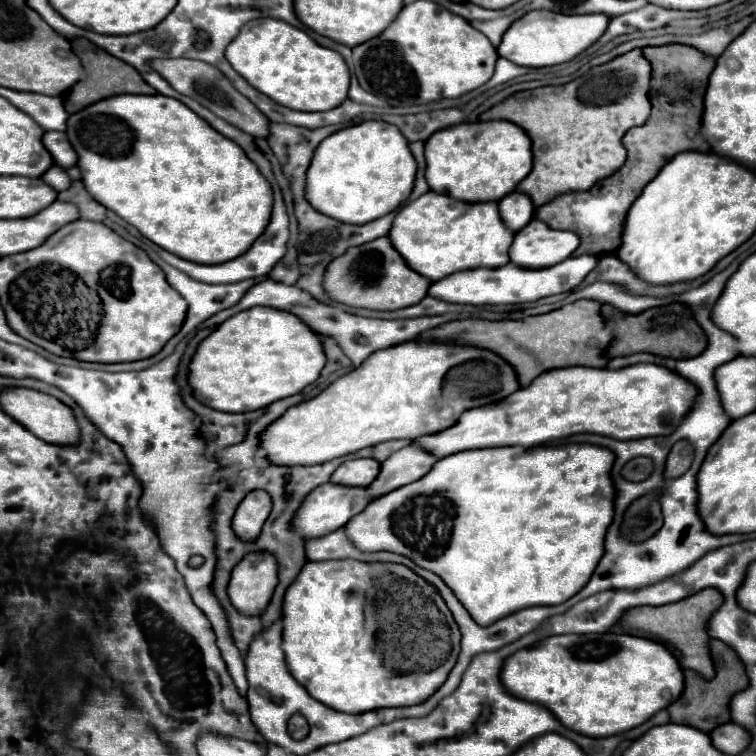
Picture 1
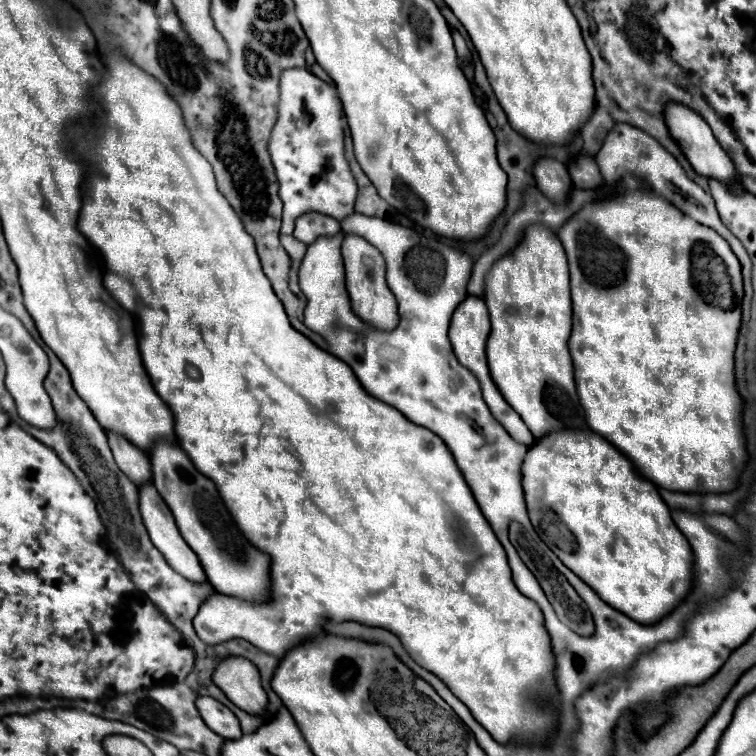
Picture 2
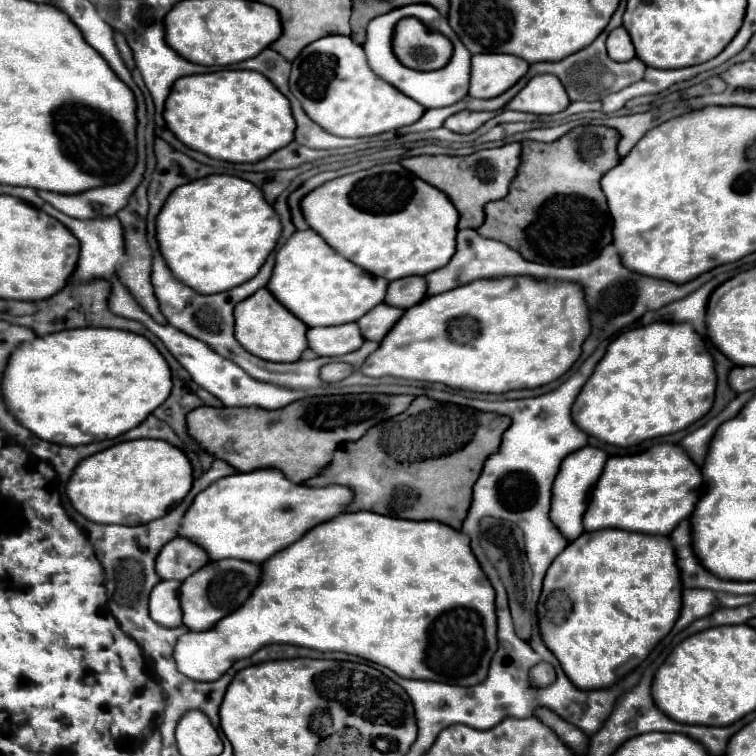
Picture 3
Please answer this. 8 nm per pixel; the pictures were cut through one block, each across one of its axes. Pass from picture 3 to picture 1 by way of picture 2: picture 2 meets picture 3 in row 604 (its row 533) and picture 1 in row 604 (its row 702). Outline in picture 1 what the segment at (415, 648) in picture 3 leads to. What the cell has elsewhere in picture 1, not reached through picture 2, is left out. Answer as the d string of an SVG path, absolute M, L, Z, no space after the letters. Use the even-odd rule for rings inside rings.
M560 444L560 446L536 446L536 450L524 450L522 446L508 446L508 448L496 448L496 450L464 450L460 454L452 454L448 458L442 458L434 464L434 468L420 480L410 482L408 486L402 486L400 490L388 492L376 500L372 500L364 512L354 516L346 524L346 534L354 542L356 548L364 552L378 552L378 550L390 550L398 554L406 554L412 558L418 566L436 572L460 598L460 602L466 606L468 612L472 612L472 618L480 626L488 626L516 610L530 608L530 606L552 606L566 602L580 590L588 578L592 576L592 570L596 568L596 562L600 562L604 554L604 536L608 526L614 520L614 498L616 488L612 486L612 462L614 454L608 448L592 446L592 444Z

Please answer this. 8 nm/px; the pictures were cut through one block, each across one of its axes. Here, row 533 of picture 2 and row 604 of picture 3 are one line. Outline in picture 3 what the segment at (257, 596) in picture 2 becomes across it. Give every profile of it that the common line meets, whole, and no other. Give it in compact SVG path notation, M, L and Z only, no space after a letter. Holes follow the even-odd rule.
M218 560L208 562L196 574L188 576L180 584L180 606L182 606L182 622L192 632L210 630L220 618L234 612L244 604L250 592L256 588L256 580L260 580L260 566L242 562L242 560Z

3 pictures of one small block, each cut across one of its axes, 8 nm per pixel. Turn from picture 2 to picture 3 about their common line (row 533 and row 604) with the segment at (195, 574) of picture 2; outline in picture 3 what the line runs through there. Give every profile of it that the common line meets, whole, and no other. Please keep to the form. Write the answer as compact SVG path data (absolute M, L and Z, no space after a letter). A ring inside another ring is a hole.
M176 580L158 582L150 592L150 616L156 624L176 628L182 624L182 610L178 600L178 586Z

